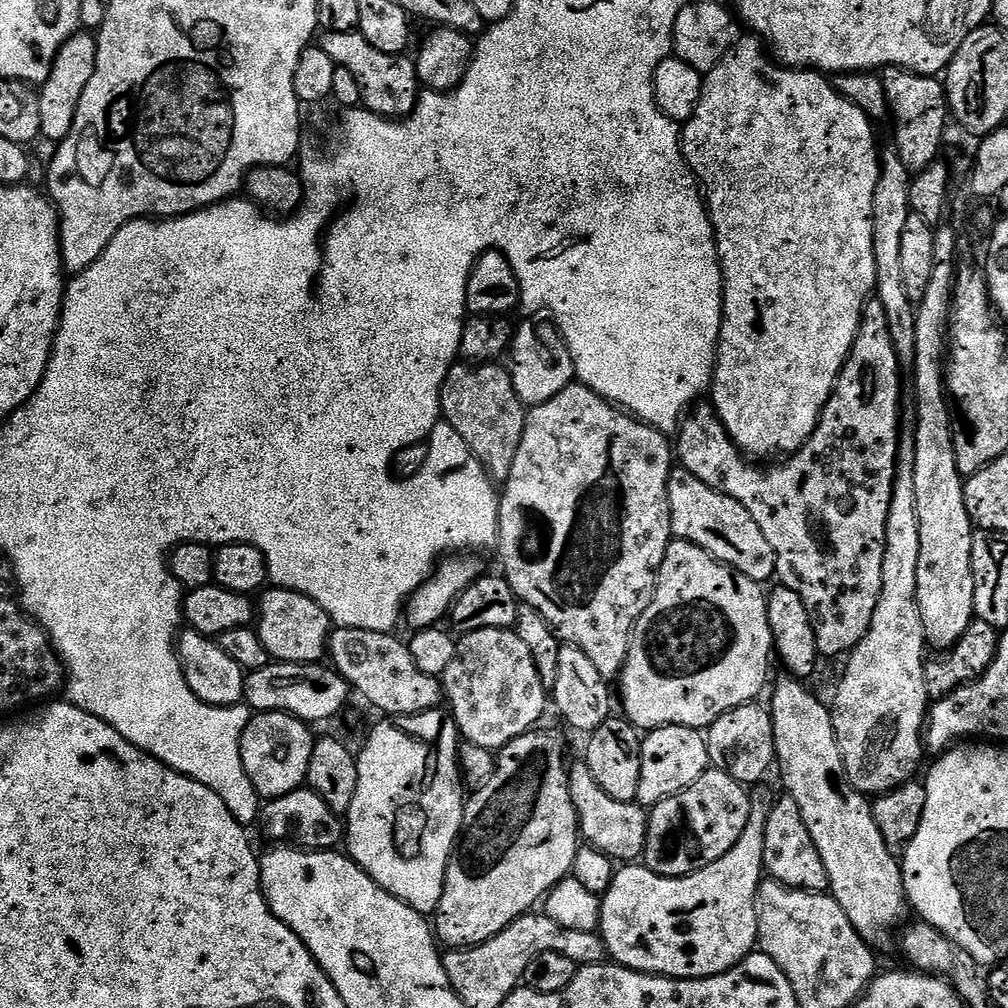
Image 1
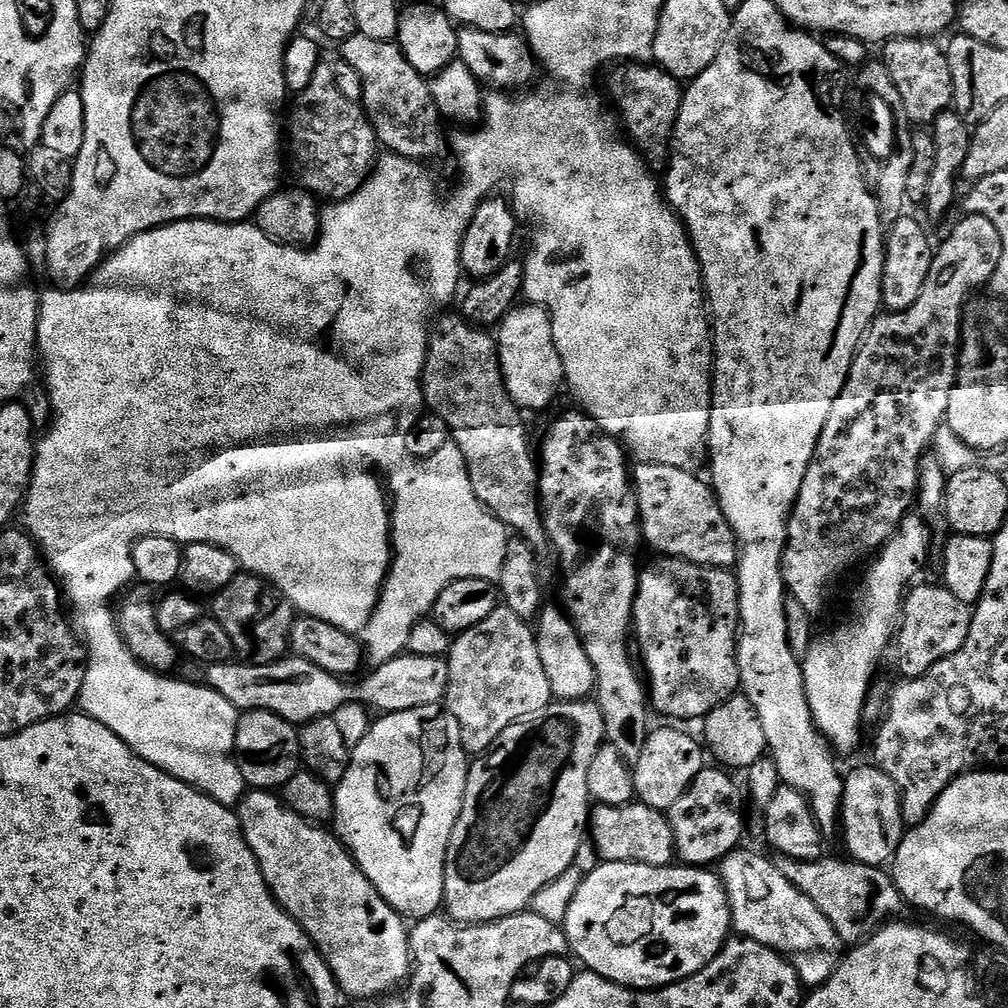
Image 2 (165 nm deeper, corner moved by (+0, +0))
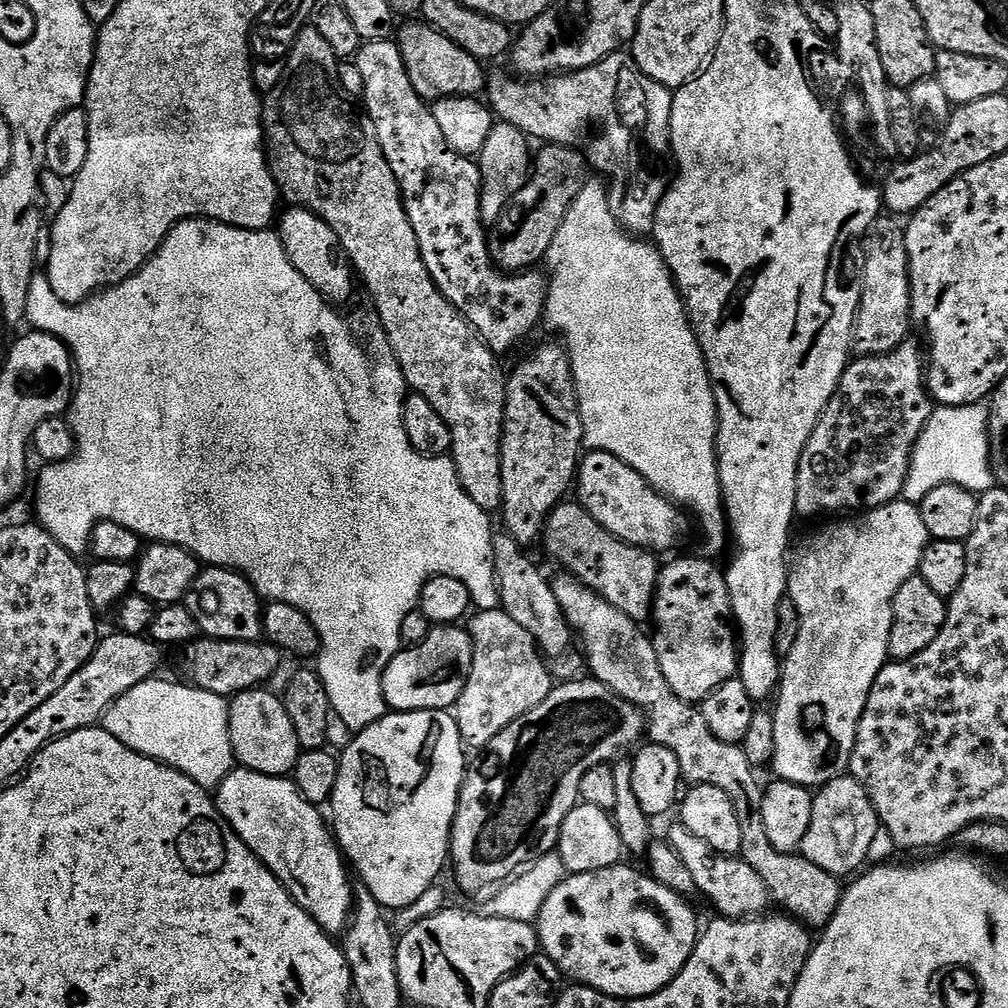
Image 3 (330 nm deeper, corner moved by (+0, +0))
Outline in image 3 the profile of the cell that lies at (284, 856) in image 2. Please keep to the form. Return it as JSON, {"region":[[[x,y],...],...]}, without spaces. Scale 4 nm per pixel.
{"region":[[[243,766],[233,767],[232,772],[220,783],[220,787],[215,789],[214,799],[219,815],[235,830],[238,838],[242,838],[242,842],[258,859],[265,864],[267,868],[277,876],[282,882],[282,886],[292,897],[298,906],[302,906],[302,910],[306,910],[314,918],[314,922],[318,922],[318,926],[322,926],[322,930],[329,934],[343,933],[348,927],[348,922],[354,907],[354,884],[348,881],[348,872],[350,873],[349,865],[346,863],[345,857],[342,855],[340,845],[337,844],[333,829],[330,827],[329,821],[326,819],[317,805],[312,804],[298,790],[295,780],[288,776],[267,776],[266,774],[258,774],[254,770]]]}

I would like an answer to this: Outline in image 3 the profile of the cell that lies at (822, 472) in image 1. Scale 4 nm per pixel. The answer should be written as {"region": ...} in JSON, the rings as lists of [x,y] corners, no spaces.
{"region":[[[909,338],[893,352],[853,359],[838,382],[838,390],[822,410],[814,434],[810,434],[802,450],[796,479],[797,513],[801,517],[824,516],[827,512],[856,514],[901,499],[912,451],[933,411],[934,401],[926,387],[926,352],[921,341],[919,344],[915,338]]]}

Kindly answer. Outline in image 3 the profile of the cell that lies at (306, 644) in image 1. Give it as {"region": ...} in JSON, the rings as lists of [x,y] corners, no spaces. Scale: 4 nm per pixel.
{"region":[[[205,567],[188,591],[186,603],[205,637],[242,642],[263,637],[265,605],[252,581],[242,572],[234,572],[230,568]]]}

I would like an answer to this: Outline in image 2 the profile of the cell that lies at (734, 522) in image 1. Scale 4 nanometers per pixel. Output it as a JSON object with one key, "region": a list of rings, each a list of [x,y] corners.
{"region":[[[640,462],[631,473],[640,511],[640,534],[645,545],[649,544],[664,558],[701,564],[703,568],[735,569],[740,544],[730,522],[726,522],[726,514],[722,514],[711,483],[704,481],[703,484],[696,472],[678,470],[678,466]]]}

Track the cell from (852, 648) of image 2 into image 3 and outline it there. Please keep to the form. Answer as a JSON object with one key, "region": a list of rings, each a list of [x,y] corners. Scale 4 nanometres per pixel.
{"region":[[[903,498],[892,500],[881,508],[870,508],[853,515],[851,518],[844,518],[841,524],[833,528],[824,528],[816,532],[808,540],[808,549],[800,557],[793,559],[788,573],[787,599],[794,602],[798,610],[798,638],[794,646],[787,649],[782,660],[782,671],[778,685],[778,695],[775,697],[776,708],[774,707],[774,750],[772,751],[771,767],[776,768],[775,775],[781,780],[789,780],[795,784],[801,784],[809,790],[819,789],[821,786],[831,782],[834,778],[845,775],[849,771],[852,762],[852,751],[856,745],[856,735],[860,719],[864,713],[866,702],[870,698],[870,690],[874,686],[874,678],[883,670],[885,664],[889,663],[890,657],[888,647],[890,646],[890,634],[892,633],[892,619],[894,618],[894,594],[911,576],[917,575],[920,571],[922,554],[929,546],[930,537],[926,530],[926,522],[922,520],[919,507],[911,504]]]}

